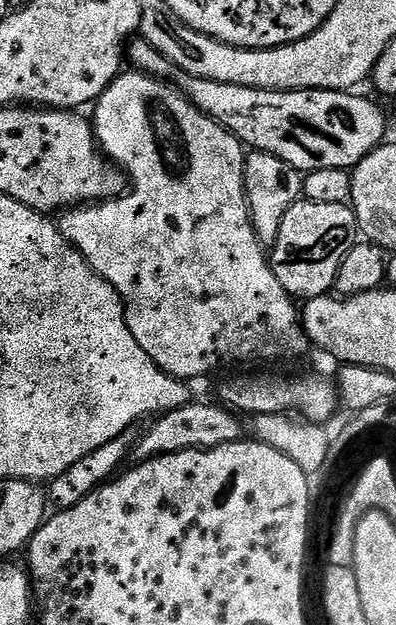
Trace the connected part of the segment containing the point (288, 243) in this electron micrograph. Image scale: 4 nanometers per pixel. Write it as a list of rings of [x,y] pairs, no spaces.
[[[300,199],[285,211],[281,231],[269,253],[271,269],[293,299],[326,297],[335,288],[337,271],[360,236],[359,221],[350,204],[313,203]]]

